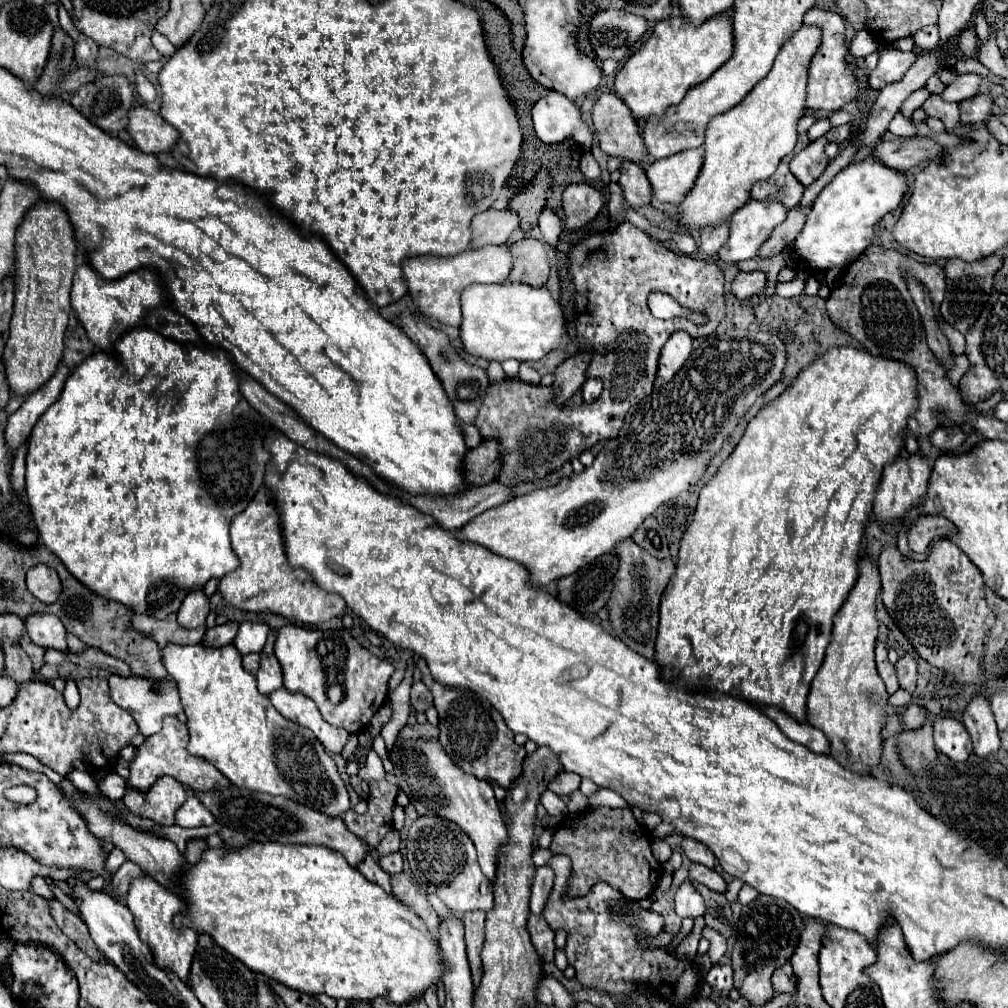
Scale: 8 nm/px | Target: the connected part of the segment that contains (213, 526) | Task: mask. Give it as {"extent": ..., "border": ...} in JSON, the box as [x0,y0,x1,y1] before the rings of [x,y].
{"extent":[26,328,268,620],"border":[[[134,328],[134,332],[126,332],[126,336],[118,342],[118,362],[114,356],[104,356],[104,352],[98,352],[76,366],[64,382],[60,398],[32,428],[26,452],[26,502],[38,530],[38,540],[62,560],[78,582],[94,594],[98,592],[98,596],[126,604],[136,614],[150,614],[164,620],[166,616],[178,612],[182,600],[194,588],[200,588],[210,578],[222,578],[238,568],[238,558],[232,552],[228,528],[232,518],[250,504],[262,486],[264,466],[268,462],[268,452],[262,448],[262,430],[266,426],[268,422],[254,412],[254,408],[250,408],[244,396],[240,396],[236,366],[224,350],[196,348],[192,344],[164,338],[152,328]]]}

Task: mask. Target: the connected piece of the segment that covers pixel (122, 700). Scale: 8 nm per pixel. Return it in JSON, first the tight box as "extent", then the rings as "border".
{"extent":[108,676,184,736],"border":[[[110,676],[108,682],[110,682],[112,700],[120,708],[124,708],[132,714],[132,718],[136,720],[136,724],[140,728],[140,734],[144,734],[144,736],[152,736],[152,734],[160,732],[162,718],[178,716],[180,712],[184,712],[184,706],[178,696],[178,684],[174,680],[168,680],[168,678],[166,680],[148,680],[148,678],[144,680],[138,676],[130,676],[130,678]]]}

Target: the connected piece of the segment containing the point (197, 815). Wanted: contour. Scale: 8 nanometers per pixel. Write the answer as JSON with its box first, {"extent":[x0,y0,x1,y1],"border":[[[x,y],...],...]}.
{"extent":[178,796,216,828],"border":[[[188,796],[186,804],[178,810],[178,826],[184,828],[198,828],[198,826],[212,826],[216,818],[212,812],[198,800],[198,796]]]}

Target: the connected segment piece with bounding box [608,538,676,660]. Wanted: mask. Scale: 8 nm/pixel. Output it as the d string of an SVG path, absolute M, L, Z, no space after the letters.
M624 540L616 546L616 554L620 556L620 568L614 576L614 592L608 600L610 608L610 622L614 626L616 636L634 652L654 660L654 646L656 646L656 632L658 632L658 606L662 592L666 590L676 566L670 558L654 560L646 556L642 548L634 544L634 540Z

